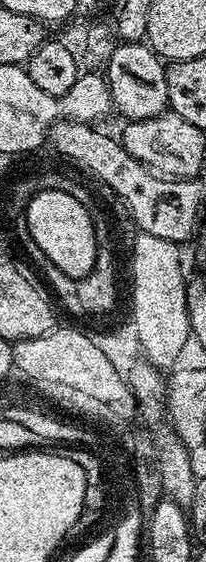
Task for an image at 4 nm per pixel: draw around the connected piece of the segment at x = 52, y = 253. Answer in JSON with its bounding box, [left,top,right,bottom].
[26,188,98,280]

